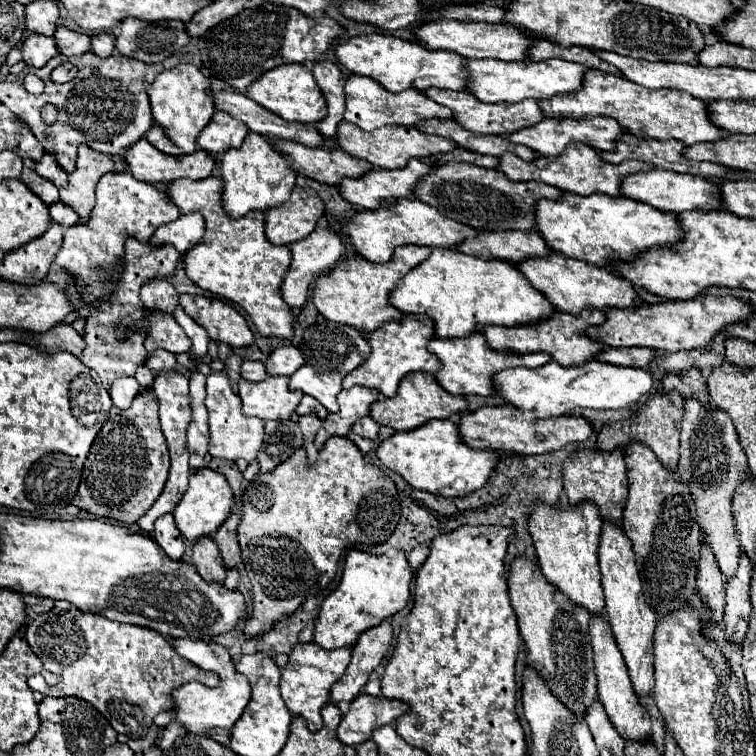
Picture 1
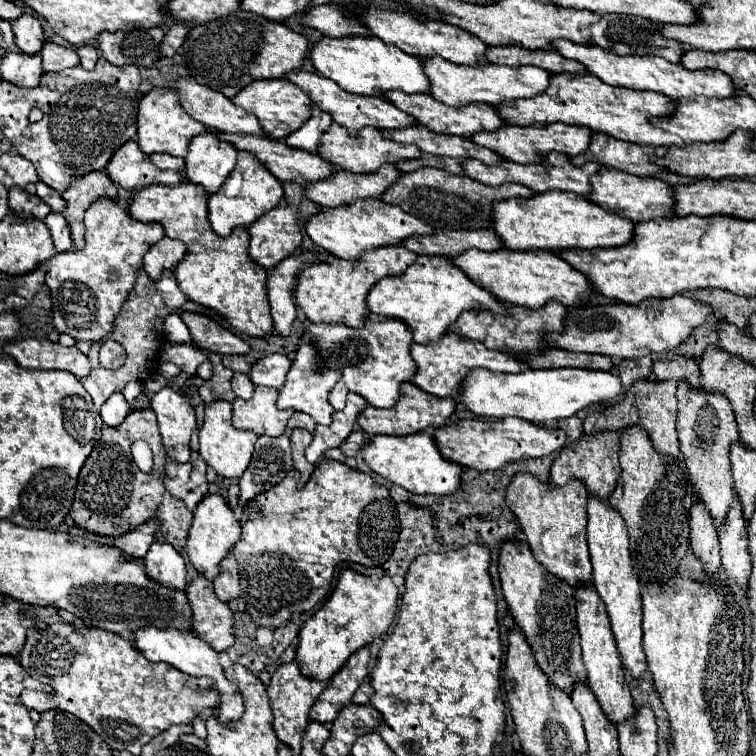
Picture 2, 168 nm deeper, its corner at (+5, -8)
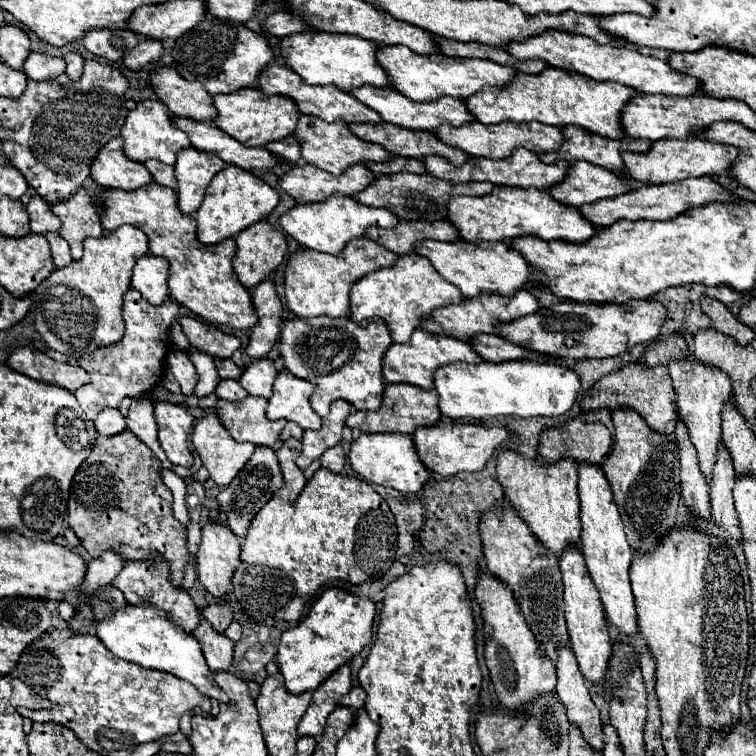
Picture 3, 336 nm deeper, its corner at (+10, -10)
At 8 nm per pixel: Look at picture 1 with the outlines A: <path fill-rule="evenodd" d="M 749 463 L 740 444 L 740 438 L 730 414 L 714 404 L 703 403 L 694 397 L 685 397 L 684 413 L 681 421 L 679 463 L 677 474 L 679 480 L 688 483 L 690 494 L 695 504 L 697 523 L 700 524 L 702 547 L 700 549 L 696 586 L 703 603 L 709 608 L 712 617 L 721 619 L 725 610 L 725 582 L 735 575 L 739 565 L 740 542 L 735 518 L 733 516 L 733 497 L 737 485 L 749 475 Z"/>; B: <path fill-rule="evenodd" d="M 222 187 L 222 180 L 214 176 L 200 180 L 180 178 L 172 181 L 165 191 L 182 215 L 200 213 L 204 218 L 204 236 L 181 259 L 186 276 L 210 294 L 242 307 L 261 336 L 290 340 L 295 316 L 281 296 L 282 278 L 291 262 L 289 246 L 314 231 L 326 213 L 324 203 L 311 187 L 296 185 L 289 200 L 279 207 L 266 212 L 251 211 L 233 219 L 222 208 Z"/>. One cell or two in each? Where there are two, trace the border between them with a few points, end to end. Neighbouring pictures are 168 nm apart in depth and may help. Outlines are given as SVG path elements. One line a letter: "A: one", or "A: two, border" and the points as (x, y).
A: two, border (703, 543), (706, 542), (710, 546), (725, 579)
B: two, border (265, 212), (264, 233), (267, 240), (277, 245), (288, 246)

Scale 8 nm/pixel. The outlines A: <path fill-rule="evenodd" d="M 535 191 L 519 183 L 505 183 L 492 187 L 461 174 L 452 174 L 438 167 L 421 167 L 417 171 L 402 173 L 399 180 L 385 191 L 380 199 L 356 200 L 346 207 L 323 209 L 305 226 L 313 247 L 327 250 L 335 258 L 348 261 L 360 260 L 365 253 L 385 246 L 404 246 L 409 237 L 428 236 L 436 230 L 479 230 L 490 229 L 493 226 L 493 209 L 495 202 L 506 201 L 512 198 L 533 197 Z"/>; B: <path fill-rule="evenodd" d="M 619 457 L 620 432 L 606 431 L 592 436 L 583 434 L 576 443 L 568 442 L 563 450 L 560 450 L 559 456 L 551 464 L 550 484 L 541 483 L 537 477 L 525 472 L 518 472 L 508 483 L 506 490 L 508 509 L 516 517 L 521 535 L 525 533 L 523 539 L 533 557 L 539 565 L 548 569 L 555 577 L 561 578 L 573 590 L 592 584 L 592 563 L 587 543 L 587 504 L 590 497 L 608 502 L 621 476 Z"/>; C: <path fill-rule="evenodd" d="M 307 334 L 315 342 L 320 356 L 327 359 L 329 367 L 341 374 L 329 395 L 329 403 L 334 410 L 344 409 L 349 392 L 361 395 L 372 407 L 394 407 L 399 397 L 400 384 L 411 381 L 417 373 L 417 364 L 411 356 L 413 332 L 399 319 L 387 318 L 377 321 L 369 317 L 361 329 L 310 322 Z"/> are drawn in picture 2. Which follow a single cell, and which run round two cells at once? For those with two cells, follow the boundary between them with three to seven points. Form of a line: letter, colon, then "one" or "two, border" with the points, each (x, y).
A: two, border (380, 199), (399, 206), (407, 212), (411, 212), (427, 222), (435, 230)
B: two, border (550, 483), (556, 486), (563, 486), (569, 480), (578, 479), (590, 496)
C: one

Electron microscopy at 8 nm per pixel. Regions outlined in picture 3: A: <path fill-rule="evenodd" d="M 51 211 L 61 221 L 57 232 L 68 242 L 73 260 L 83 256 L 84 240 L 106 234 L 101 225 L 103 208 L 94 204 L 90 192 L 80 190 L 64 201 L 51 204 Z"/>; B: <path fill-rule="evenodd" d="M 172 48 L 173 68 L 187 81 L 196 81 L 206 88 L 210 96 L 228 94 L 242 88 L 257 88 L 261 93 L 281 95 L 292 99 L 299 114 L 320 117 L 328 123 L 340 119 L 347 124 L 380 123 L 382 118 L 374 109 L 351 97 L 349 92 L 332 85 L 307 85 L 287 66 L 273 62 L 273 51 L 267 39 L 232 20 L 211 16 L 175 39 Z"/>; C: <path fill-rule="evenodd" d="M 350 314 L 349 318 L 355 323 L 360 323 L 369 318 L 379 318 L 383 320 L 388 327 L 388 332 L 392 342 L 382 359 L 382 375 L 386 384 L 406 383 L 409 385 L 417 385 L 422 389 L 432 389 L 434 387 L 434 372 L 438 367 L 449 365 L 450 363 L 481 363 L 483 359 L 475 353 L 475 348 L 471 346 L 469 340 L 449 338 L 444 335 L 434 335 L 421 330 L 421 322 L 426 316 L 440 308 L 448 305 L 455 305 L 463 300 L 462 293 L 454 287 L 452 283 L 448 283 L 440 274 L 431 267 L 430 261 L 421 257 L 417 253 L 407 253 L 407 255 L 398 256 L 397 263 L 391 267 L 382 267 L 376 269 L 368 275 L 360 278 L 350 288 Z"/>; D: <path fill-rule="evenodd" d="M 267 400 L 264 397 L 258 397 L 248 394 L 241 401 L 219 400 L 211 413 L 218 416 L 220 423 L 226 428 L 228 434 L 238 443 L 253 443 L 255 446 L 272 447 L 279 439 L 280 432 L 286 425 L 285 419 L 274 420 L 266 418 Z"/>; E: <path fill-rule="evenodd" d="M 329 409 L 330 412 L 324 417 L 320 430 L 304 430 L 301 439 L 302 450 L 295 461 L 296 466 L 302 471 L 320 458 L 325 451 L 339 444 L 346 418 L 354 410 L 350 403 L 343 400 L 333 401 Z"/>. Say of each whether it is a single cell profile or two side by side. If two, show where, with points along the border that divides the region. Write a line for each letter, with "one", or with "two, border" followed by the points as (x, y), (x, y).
A: one
B: two, border (272, 62), (257, 75), (257, 87)
C: two, border (420, 328), (417, 328), (406, 342), (393, 343)
D: one
E: one

